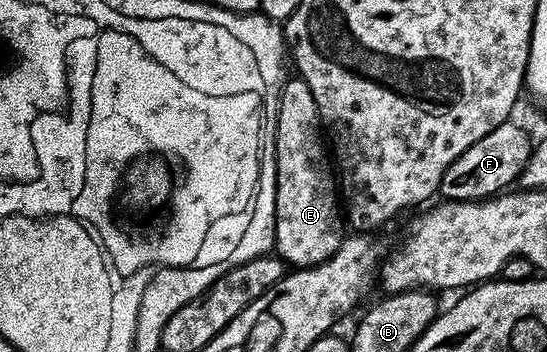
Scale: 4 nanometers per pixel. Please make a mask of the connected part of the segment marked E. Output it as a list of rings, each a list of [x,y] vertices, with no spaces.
[[[287,77],[278,93],[276,120],[276,208],[272,211],[272,246],[294,268],[315,266],[338,251],[344,237],[340,186],[324,141],[316,96],[302,78]]]

